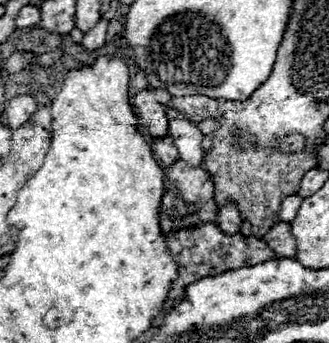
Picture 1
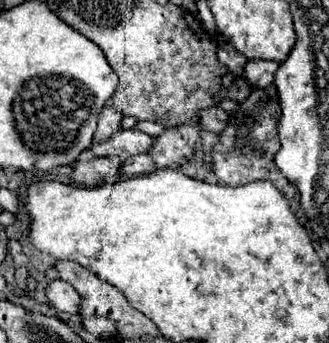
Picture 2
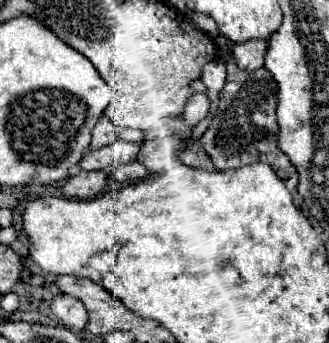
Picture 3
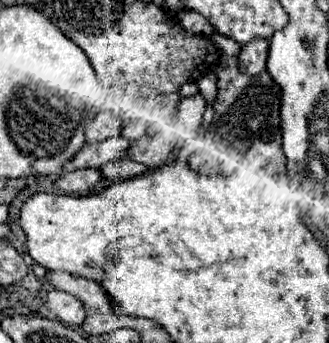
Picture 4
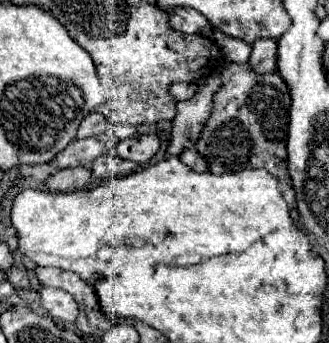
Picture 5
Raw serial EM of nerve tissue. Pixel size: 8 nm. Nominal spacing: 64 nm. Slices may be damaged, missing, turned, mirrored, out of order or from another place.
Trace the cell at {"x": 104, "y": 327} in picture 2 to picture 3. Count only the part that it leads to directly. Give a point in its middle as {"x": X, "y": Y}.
{"x": 123, "y": 341}

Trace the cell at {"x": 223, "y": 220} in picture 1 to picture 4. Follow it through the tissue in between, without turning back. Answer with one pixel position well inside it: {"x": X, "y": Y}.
{"x": 189, "y": 120}

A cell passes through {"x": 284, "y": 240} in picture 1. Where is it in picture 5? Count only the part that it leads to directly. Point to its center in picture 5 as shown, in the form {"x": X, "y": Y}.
{"x": 264, "y": 57}

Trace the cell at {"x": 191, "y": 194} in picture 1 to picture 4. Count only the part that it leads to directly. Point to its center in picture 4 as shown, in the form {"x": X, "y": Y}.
{"x": 151, "y": 151}

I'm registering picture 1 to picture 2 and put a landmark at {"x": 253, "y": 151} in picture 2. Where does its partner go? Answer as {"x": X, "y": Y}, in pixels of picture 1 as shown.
{"x": 206, "y": 253}

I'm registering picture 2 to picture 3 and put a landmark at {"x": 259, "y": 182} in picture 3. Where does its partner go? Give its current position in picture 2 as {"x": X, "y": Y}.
{"x": 259, "y": 197}

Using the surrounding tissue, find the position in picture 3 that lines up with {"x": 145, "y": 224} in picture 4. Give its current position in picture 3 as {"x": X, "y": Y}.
{"x": 143, "y": 228}

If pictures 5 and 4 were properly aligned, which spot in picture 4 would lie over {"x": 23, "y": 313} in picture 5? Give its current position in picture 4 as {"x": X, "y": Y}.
{"x": 27, "y": 315}

